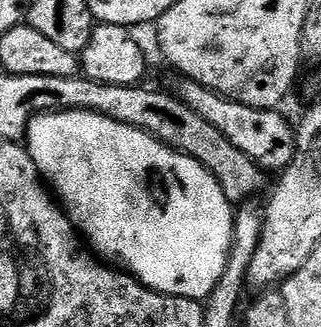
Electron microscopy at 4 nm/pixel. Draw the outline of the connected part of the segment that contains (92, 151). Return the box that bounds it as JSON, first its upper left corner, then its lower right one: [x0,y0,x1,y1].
[27,109,234,302]

